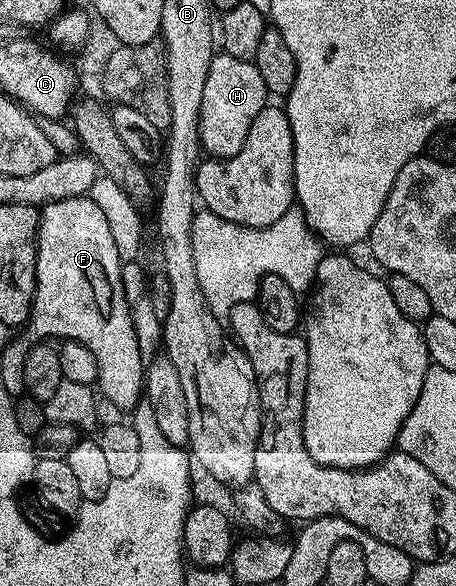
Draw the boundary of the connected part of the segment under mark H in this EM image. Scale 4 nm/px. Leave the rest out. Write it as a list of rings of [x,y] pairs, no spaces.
[[[217,51],[210,62],[210,74],[202,89],[200,111],[200,147],[209,157],[227,158],[238,154],[246,146],[254,118],[266,107],[270,93],[258,74],[258,66],[251,60],[234,58],[228,52]]]

